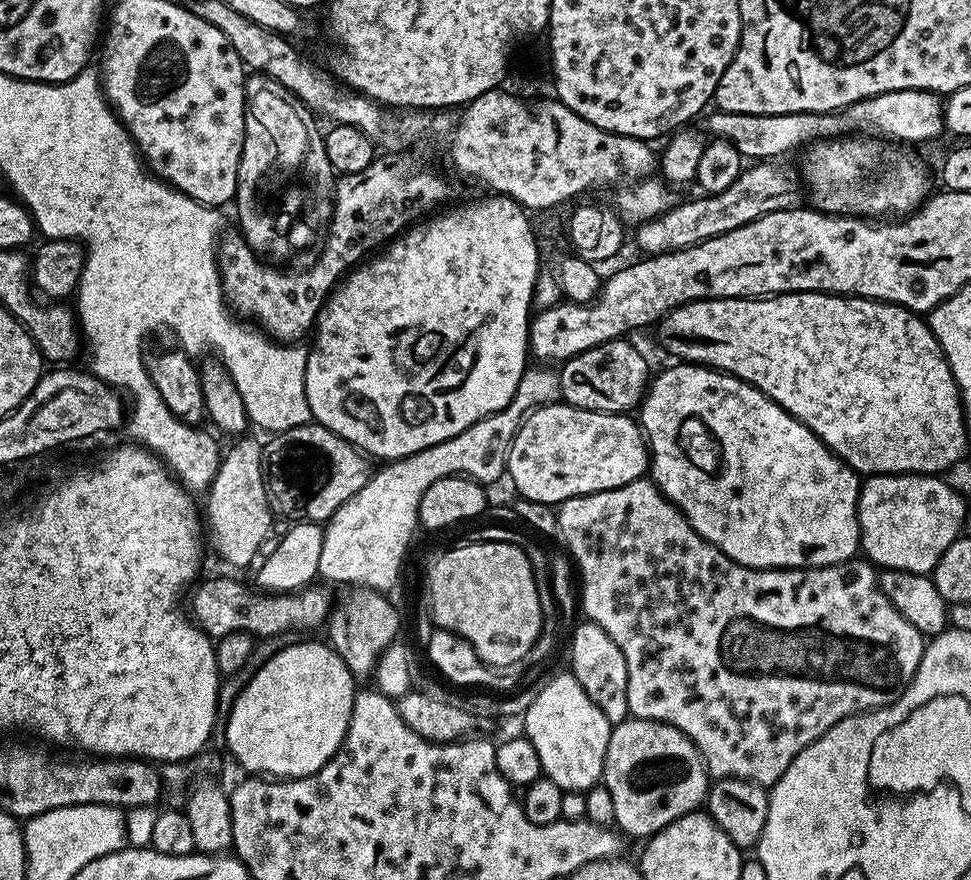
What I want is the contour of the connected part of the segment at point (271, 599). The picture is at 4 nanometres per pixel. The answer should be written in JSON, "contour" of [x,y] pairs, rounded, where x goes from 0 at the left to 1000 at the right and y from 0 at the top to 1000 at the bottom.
{"contour":[[[209,659],[197,669],[196,700],[206,715],[219,725],[238,718],[255,718],[261,725],[271,725],[309,714],[325,714],[329,709],[331,713],[340,699],[337,667],[318,666],[308,673],[269,675],[243,659]]]}

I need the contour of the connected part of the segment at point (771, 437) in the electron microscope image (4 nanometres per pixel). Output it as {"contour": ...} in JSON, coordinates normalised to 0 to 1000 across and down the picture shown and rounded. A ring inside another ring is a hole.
{"contour":[[[712,411],[693,413],[693,418],[684,418],[670,428],[667,444],[657,460],[657,481],[667,501],[669,515],[669,544],[680,553],[680,559],[715,598],[715,602],[727,616],[747,627],[752,635],[769,645],[850,645],[856,641],[867,641],[883,631],[886,623],[886,594],[882,583],[882,570],[886,566],[887,542],[864,518],[861,518],[824,477],[818,476],[805,461],[801,461],[789,448],[785,448],[768,433],[761,432],[750,423],[726,418]]]}

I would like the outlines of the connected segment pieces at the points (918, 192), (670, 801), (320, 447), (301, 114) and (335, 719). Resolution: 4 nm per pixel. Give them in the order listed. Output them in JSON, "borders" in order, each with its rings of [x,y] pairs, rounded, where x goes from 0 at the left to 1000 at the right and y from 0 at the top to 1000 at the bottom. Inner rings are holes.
{"borders":[[[[886,152],[837,163],[829,172],[833,173],[824,182],[825,197],[823,195],[827,213],[831,217],[832,214],[836,217],[835,235],[859,245],[883,248],[930,248],[936,241],[942,241],[958,222],[956,195],[945,178],[931,175],[930,167],[912,166],[917,168],[910,168],[910,166],[912,164],[909,158],[891,157]]],[[[654,816],[642,818],[631,826],[628,843],[624,848],[620,889],[628,898],[628,907],[632,907],[633,940],[644,951],[663,950],[662,952],[669,952],[690,934],[718,922],[726,913],[731,894],[729,872],[710,836],[702,834],[702,830],[677,818]]],[[[318,480],[303,484],[294,491],[285,491],[271,506],[271,532],[276,574],[285,588],[298,586],[301,593],[337,593],[373,552],[381,540],[380,519],[364,505],[357,505],[348,493],[331,482]]],[[[260,84],[251,93],[251,160],[249,161],[249,180],[245,189],[245,202],[243,203],[243,250],[245,263],[250,268],[253,276],[264,285],[265,291],[276,298],[292,298],[301,291],[301,286],[309,286],[312,282],[317,282],[321,276],[329,274],[335,267],[339,252],[342,250],[342,225],[346,216],[347,201],[340,189],[340,180],[336,180],[336,166],[331,147],[325,147],[326,133],[318,127],[317,123],[308,114],[290,93],[271,84]]],[[[306,730],[301,732],[288,742],[282,743],[276,752],[270,756],[266,764],[257,772],[257,775],[253,776],[252,783],[243,791],[240,806],[237,807],[235,824],[232,825],[232,836],[235,840],[234,853],[236,856],[239,855],[240,861],[255,876],[252,877],[255,880],[267,880],[272,884],[304,884],[306,882],[323,880],[349,852],[350,844],[353,843],[354,835],[358,828],[368,785],[368,774],[360,766],[356,752],[352,752],[352,748],[348,748],[348,743],[337,731],[312,732],[312,730]]]]}

